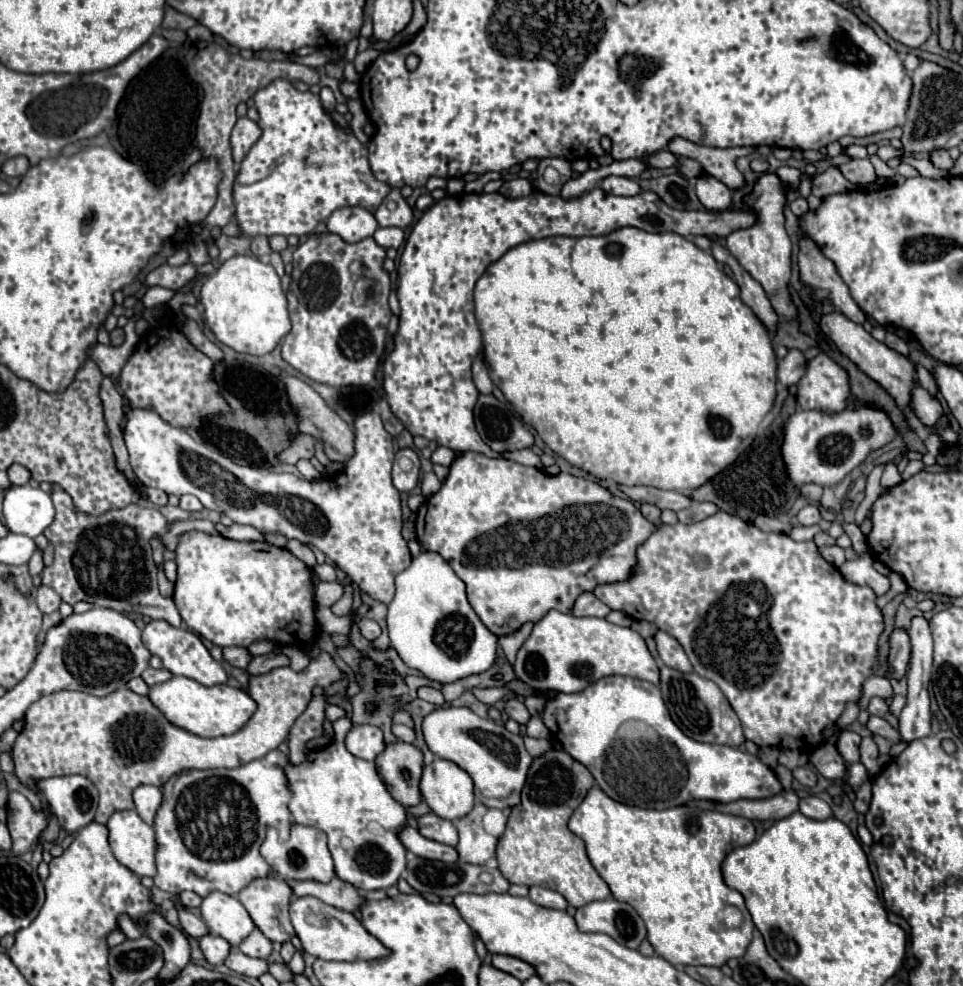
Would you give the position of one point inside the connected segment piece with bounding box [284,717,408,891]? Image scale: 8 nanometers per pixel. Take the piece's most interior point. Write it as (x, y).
(332, 790)

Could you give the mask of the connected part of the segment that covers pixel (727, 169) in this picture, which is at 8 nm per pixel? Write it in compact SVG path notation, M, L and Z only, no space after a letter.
M672 139L668 143L668 149L678 157L690 157L696 159L704 171L722 183L726 183L730 189L736 189L744 183L738 169L734 169L734 161L740 155L750 155L756 151L755 147L734 147L734 149L714 149L690 143L686 139Z

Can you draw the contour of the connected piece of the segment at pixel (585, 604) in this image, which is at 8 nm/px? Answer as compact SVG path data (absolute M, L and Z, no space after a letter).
M582 593L576 599L576 605L572 609L572 615L576 617L606 617L610 613L610 607L604 605L594 597L594 593Z

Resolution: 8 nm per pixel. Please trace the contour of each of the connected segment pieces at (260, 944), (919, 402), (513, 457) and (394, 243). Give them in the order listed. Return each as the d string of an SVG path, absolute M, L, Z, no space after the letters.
M254 929L238 947L242 953L246 953L250 957L268 959L268 955L272 953L272 941L260 929Z
M916 385L914 393L912 393L912 411L930 429L942 415L942 405L938 399L932 399L928 395L928 391L924 391L920 385Z
M520 449L520 451L510 451L510 453L504 453L502 457L510 459L510 461L516 461L516 463L522 463L522 465L532 465L532 467L542 467L540 463L540 457L536 453L532 453L530 449Z
M380 227L374 233L374 239L378 241L378 245L382 245L384 249L394 247L398 249L404 243L404 231L398 227Z

